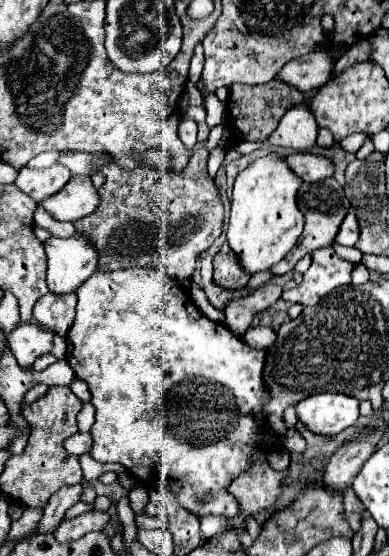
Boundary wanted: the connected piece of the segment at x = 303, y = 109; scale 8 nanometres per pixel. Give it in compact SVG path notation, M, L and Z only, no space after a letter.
M316 92L306 94L306 98L295 105L294 108L288 110L288 114L284 114L284 118L278 124L278 130L272 132L272 136L266 142L254 144L254 142L240 142L240 146L234 146L232 150L238 154L250 154L256 148L294 148L294 150L310 150L316 142L316 132L318 132L318 124L316 118L310 110L310 98Z

